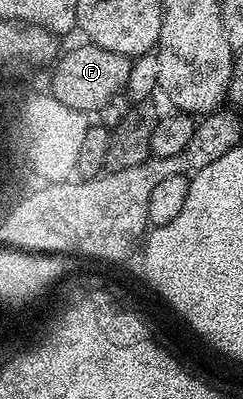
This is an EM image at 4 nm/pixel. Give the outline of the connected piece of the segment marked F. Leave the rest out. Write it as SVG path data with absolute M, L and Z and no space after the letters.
M92 44L79 46L76 50L65 54L58 59L59 67L56 68L55 75L51 78L51 87L49 87L55 101L59 102L62 107L92 112L91 110L101 109L106 102L113 101L115 94L124 93L133 65L130 57L106 51L105 48Z

